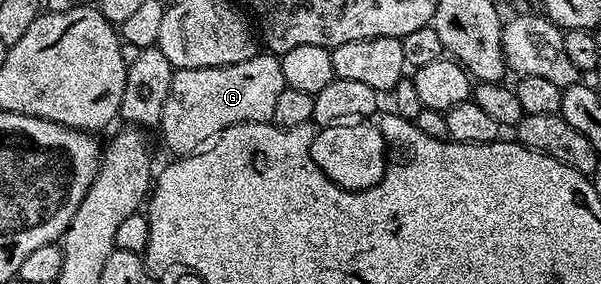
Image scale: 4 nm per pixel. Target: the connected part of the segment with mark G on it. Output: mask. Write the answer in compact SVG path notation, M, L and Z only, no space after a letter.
M257 52L252 58L229 66L177 69L172 76L170 96L166 96L166 104L162 108L158 133L164 137L165 144L173 150L173 155L187 156L197 153L232 125L241 122L272 122L274 104L278 96L282 96L284 89L286 87L280 58L271 52Z

